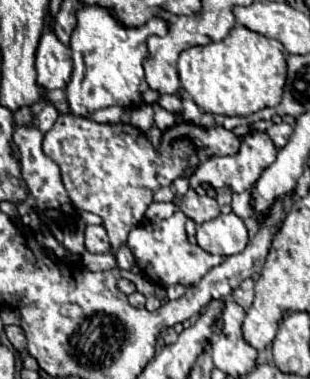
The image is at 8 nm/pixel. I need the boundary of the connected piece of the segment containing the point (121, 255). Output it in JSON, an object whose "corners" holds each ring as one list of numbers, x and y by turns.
{"corners":[[123,245,119,251,117,251,117,265,119,265,119,269,125,269,125,271,129,271,133,265,135,265,135,259,133,259,133,255,131,255,131,251]]}

